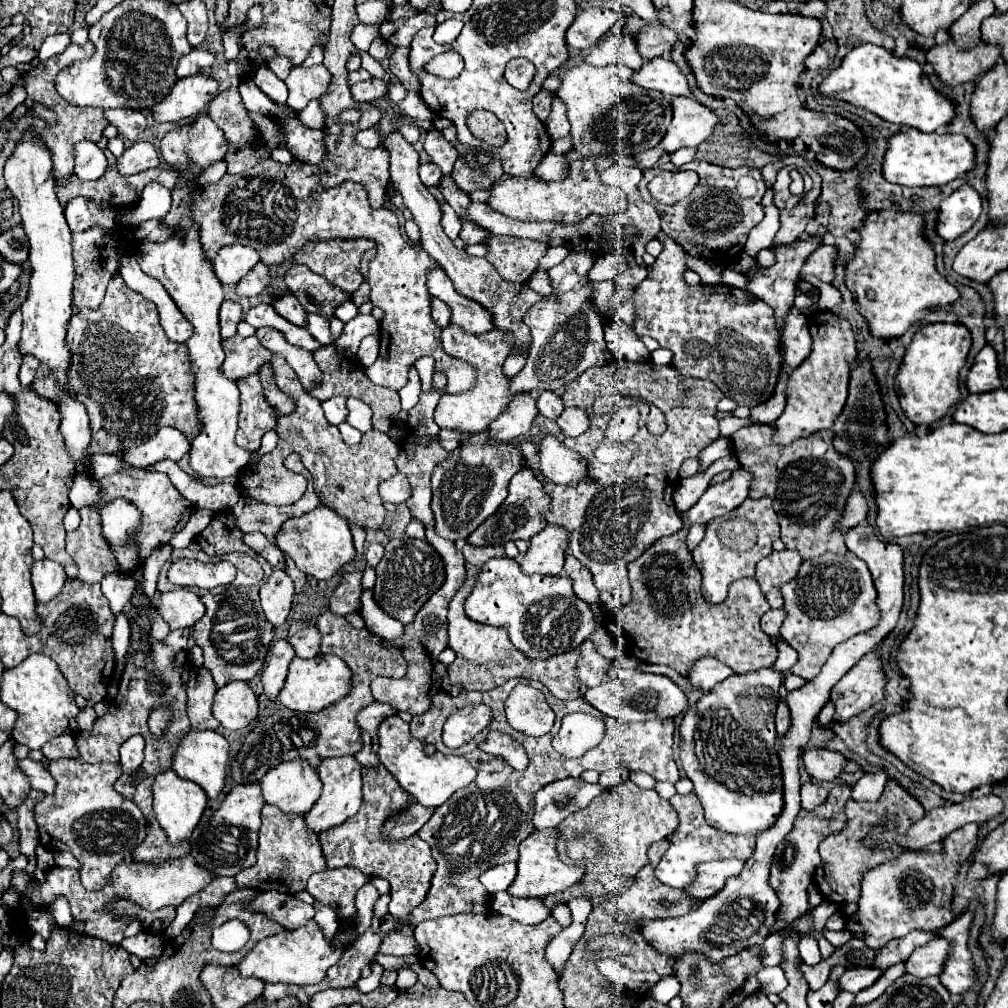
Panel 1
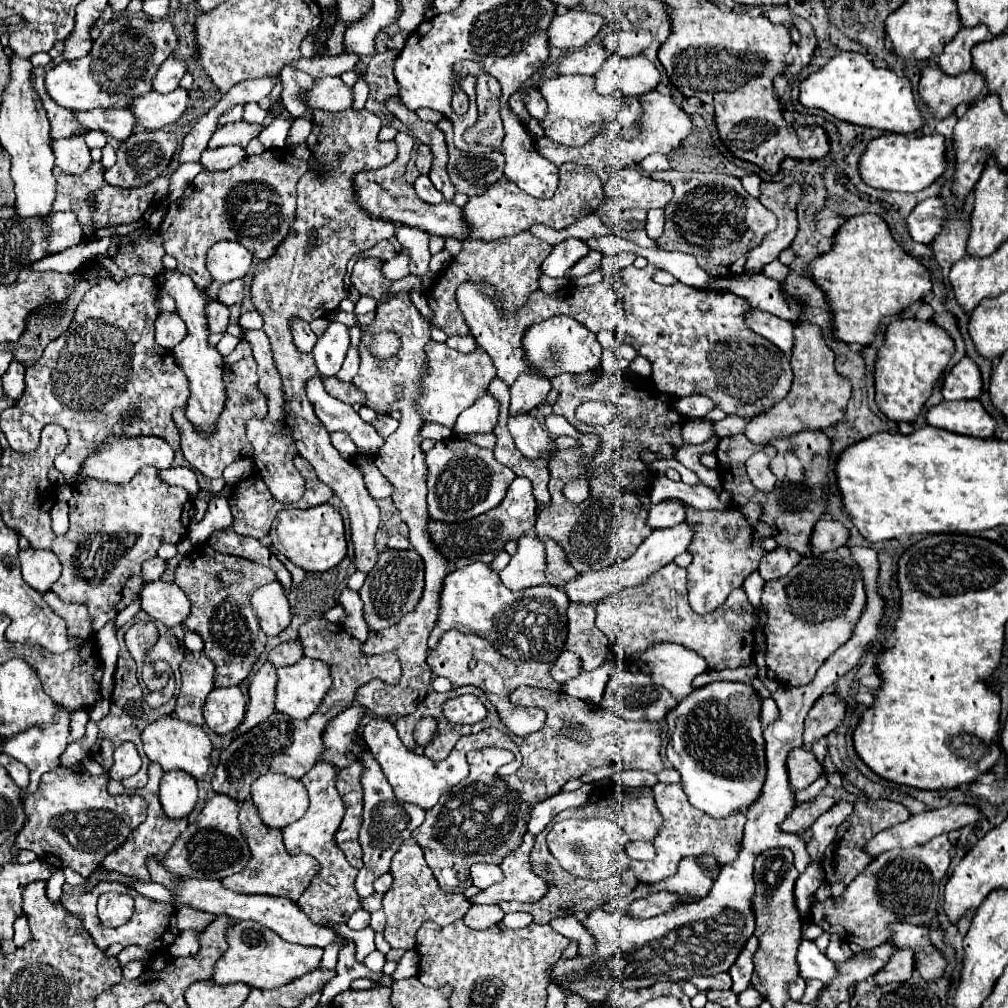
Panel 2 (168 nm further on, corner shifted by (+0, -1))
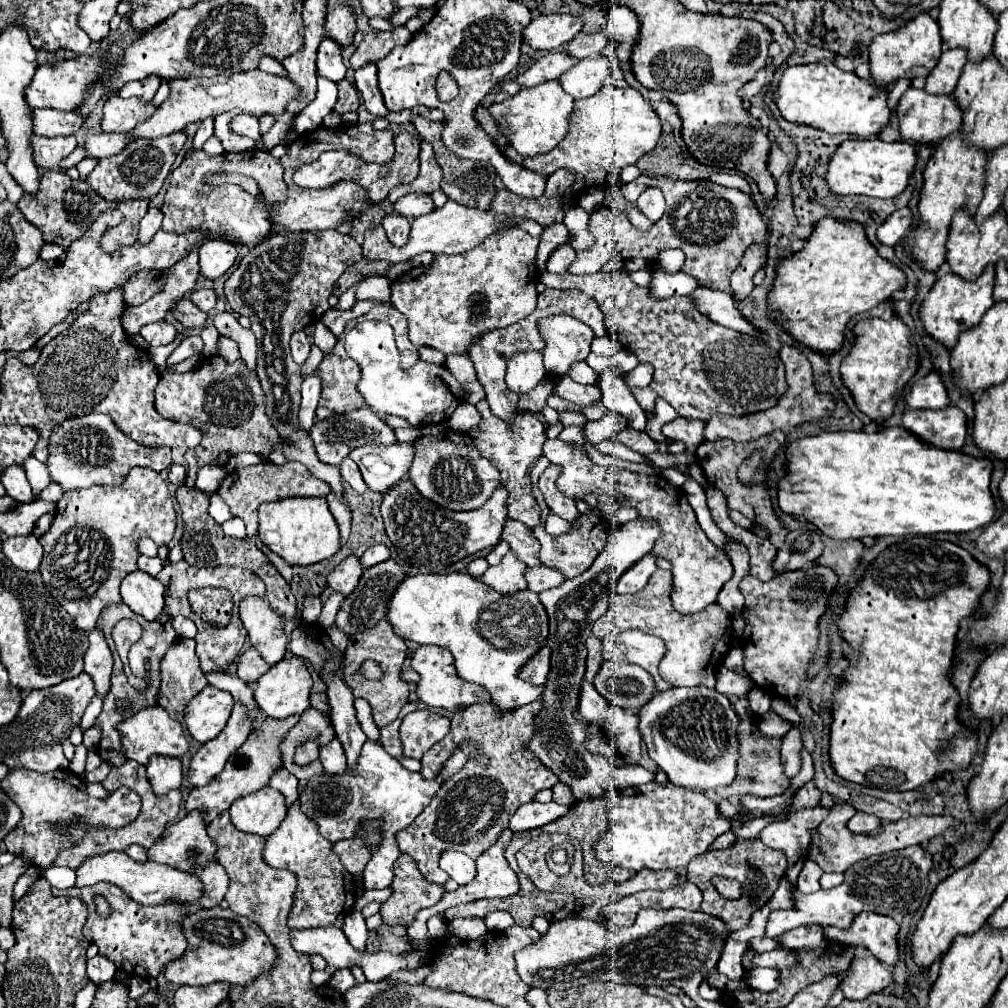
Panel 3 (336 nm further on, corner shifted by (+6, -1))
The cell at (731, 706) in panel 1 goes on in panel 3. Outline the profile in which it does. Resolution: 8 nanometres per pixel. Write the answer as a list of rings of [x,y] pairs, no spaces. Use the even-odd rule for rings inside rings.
[[[695,686],[695,688],[671,688],[667,692],[657,692],[645,706],[639,710],[639,732],[647,746],[651,760],[667,774],[669,782],[675,786],[685,786],[693,790],[715,790],[719,786],[729,786],[737,774],[739,742],[737,742],[737,724],[739,718],[729,704],[729,698],[713,688]]]

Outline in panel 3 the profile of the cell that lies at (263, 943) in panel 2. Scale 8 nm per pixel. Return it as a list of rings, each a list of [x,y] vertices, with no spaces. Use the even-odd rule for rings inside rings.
[[[201,908],[181,920],[183,934],[189,942],[187,952],[179,958],[167,962],[165,978],[175,984],[205,986],[213,982],[229,982],[247,986],[257,976],[271,970],[277,962],[277,950],[271,946],[265,932],[249,922],[247,918],[237,918],[229,908]]]

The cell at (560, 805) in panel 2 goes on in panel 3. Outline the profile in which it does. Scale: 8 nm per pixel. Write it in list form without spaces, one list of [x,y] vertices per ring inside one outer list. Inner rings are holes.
[[[532,801],[517,808],[513,818],[509,818],[509,828],[513,832],[541,828],[541,826],[545,826],[549,822],[555,822],[557,818],[565,816],[567,810],[569,810],[567,806],[559,806],[553,801],[549,803]]]

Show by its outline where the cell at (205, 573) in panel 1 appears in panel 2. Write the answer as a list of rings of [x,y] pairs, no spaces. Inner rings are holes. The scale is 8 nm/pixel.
[[[205,544],[203,548],[195,546],[187,554],[187,566],[179,566],[179,570],[175,574],[175,584],[179,588],[183,588],[183,592],[191,600],[191,614],[189,614],[187,622],[183,622],[183,624],[187,626],[187,630],[191,630],[203,638],[203,642],[205,642],[203,652],[207,654],[207,658],[213,660],[213,664],[217,668],[215,670],[215,688],[241,684],[249,676],[257,658],[263,654],[267,636],[263,634],[263,630],[259,626],[259,618],[251,608],[251,594],[255,594],[257,588],[261,588],[273,580],[275,580],[275,572],[271,568],[251,562],[247,558],[219,554],[209,544]],[[221,570],[239,570],[239,572],[243,572],[245,578],[235,586],[223,586],[219,580],[215,580],[215,576]]]

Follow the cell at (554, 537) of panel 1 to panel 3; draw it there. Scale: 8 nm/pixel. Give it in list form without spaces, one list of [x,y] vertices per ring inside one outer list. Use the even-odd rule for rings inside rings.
[[[511,552],[505,554],[505,558],[497,564],[497,566],[489,566],[483,576],[481,582],[485,582],[489,588],[493,588],[499,594],[513,594],[519,590],[525,590],[525,564],[519,562]]]

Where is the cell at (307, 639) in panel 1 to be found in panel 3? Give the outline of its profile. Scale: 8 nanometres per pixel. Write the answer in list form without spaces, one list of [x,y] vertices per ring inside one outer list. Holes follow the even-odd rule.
[[[247,646],[237,660],[237,676],[247,684],[255,684],[257,678],[263,676],[267,670],[269,670],[267,662],[251,646]]]

